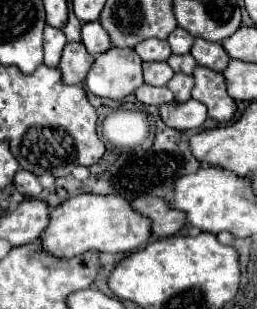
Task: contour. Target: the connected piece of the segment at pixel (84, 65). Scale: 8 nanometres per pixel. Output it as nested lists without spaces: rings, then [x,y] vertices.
[[[67,43],[63,49],[61,65],[59,65],[59,69],[63,73],[63,83],[67,83],[67,85],[83,83],[93,61],[95,59],[87,53],[83,43]]]

